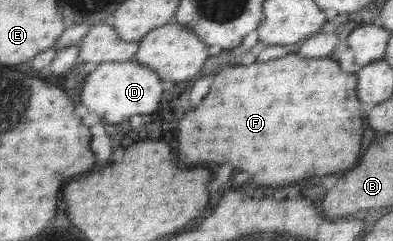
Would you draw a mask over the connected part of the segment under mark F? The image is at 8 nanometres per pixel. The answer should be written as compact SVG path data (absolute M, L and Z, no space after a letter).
M287 55L281 59L225 67L213 81L213 89L197 109L187 113L179 123L179 155L185 165L229 163L251 175L261 185L285 185L281 181L305 179L311 175L331 175L349 171L361 155L363 141L363 111L357 99L357 76L345 72L337 61L329 58L305 59Z

